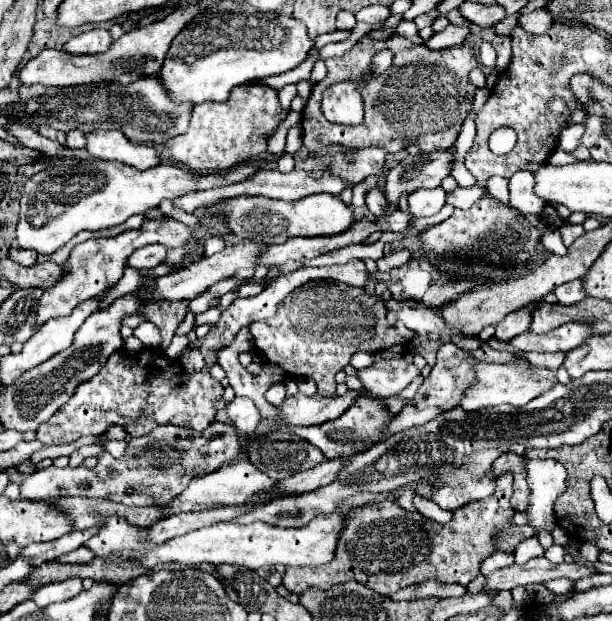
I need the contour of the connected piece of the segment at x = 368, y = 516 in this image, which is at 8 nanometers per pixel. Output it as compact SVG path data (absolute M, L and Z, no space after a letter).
M505 473L497 477L497 489L491 497L459 507L445 525L425 519L419 513L409 513L397 503L379 503L377 507L369 507L369 511L357 511L357 515L349 515L349 523L345 531L341 531L335 559L321 567L287 569L283 585L291 593L301 595L309 587L327 591L337 583L357 581L383 597L425 579L467 587L479 575L481 561L497 549L495 535L511 527L511 517L515 513L509 503L511 493L513 475Z

